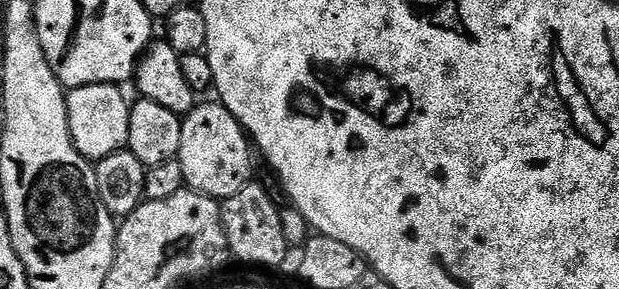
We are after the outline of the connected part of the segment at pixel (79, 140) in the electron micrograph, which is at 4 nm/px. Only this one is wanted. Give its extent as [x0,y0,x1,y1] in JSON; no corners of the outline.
[66,83,130,161]

